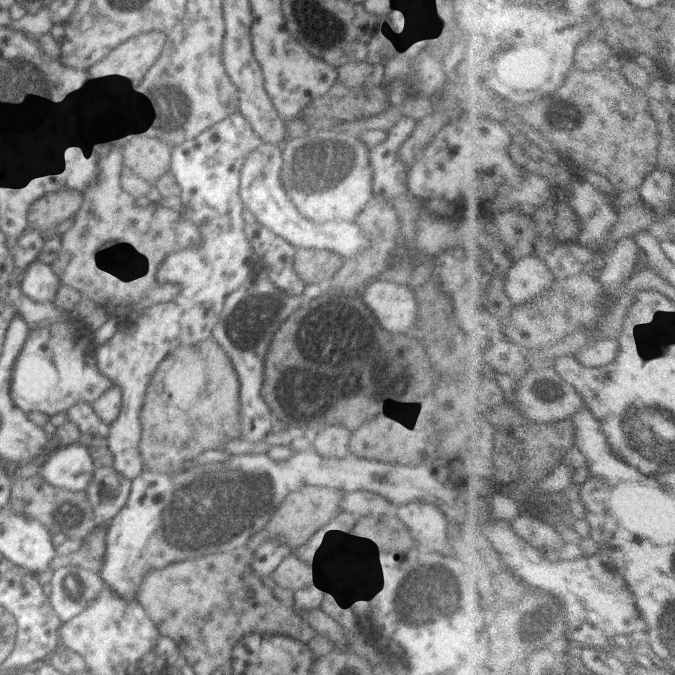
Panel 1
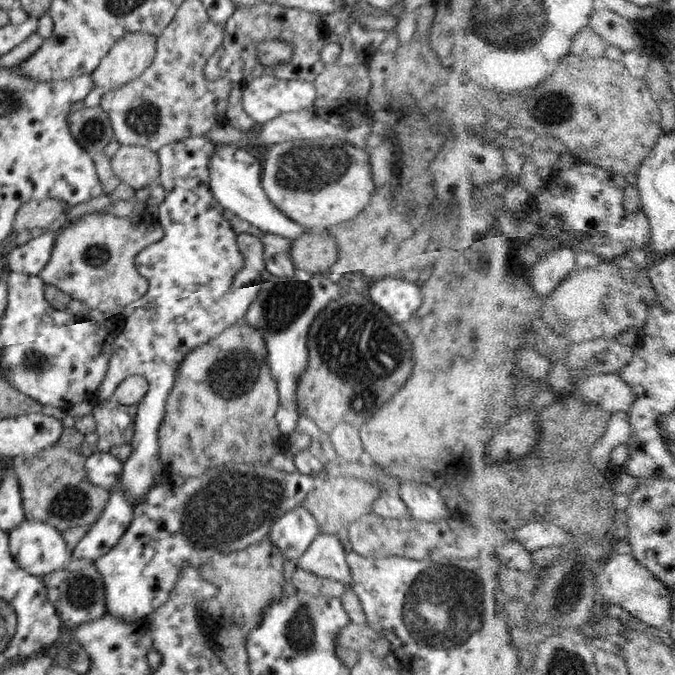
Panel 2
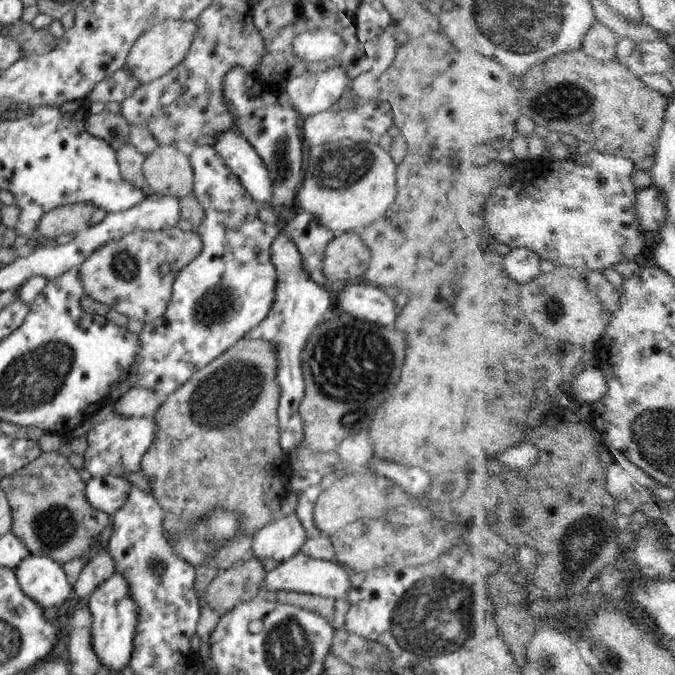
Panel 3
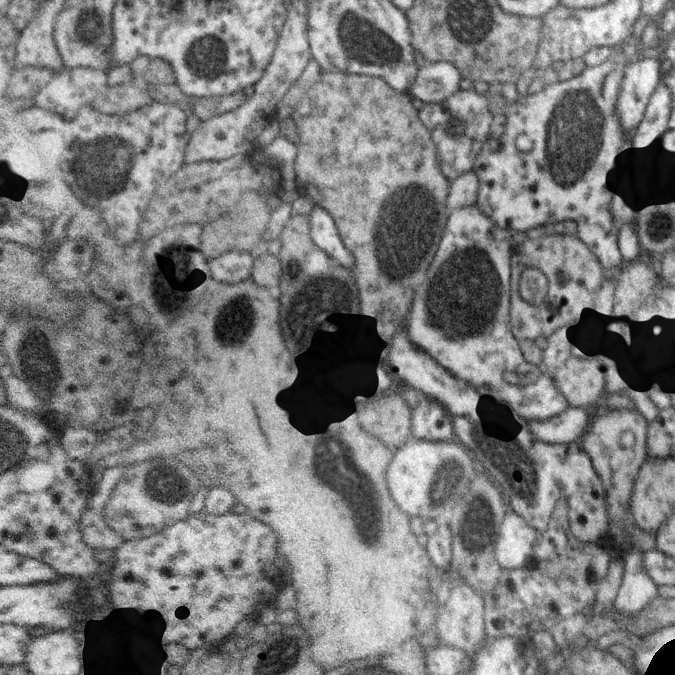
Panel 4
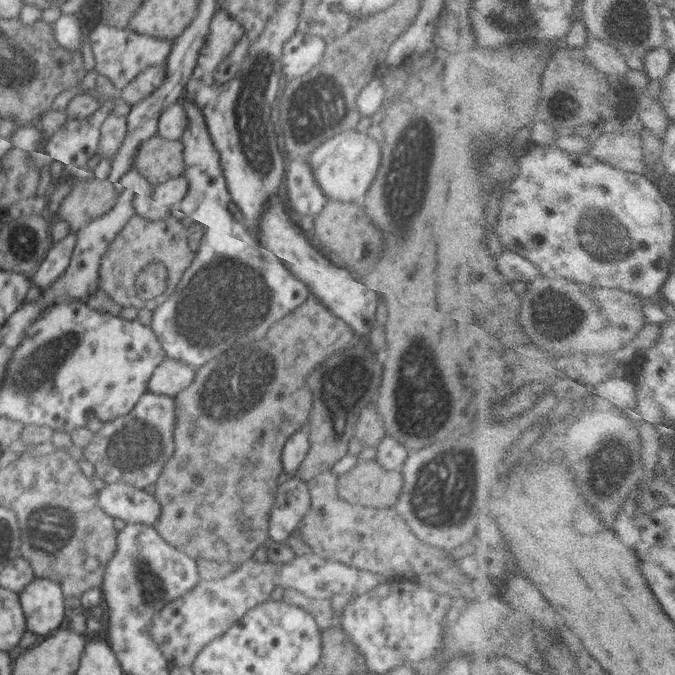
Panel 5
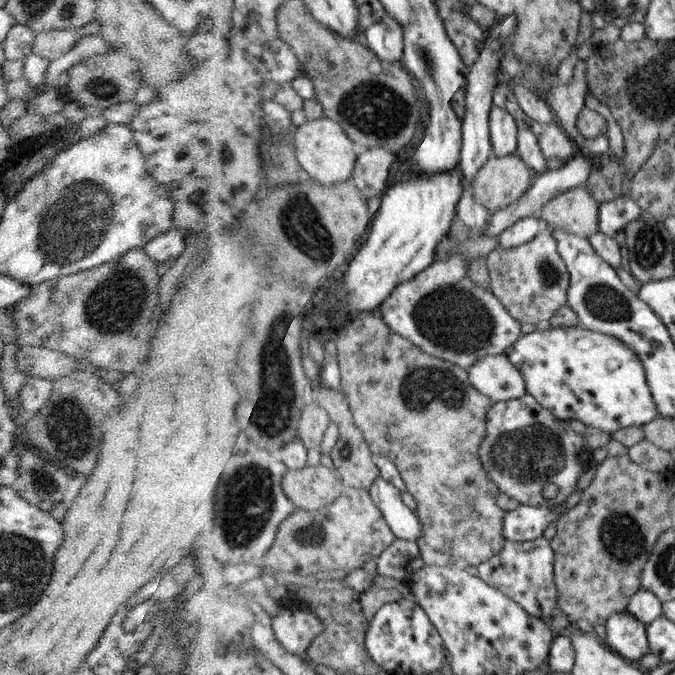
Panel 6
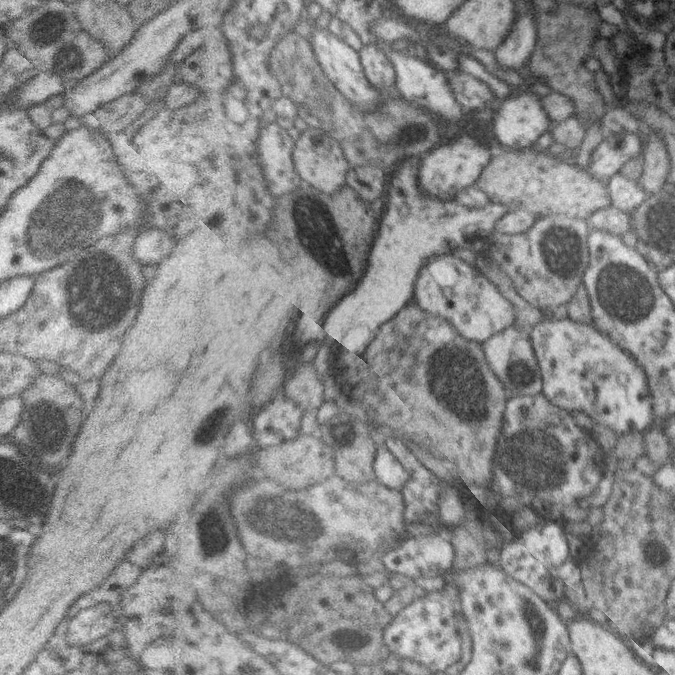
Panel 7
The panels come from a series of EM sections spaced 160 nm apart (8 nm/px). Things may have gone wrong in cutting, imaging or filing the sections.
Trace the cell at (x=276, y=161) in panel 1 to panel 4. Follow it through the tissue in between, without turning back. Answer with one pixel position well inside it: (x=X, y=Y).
(x=569, y=424)

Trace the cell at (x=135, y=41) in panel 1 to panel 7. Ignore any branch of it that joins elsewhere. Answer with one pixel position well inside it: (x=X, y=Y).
(x=483, y=19)

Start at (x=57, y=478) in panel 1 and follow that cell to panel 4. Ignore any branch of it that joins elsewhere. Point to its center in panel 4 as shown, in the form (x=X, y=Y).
(x=435, y=82)

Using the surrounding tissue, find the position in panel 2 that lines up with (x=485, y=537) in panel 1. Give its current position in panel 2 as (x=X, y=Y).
(x=498, y=540)

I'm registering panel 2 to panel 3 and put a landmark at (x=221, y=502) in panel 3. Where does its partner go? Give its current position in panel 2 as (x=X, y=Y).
(x=236, y=482)

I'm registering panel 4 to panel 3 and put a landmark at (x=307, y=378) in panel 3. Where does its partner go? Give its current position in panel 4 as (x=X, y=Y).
(x=350, y=291)

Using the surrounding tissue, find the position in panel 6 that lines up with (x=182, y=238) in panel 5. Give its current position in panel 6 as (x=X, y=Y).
(x=497, y=255)

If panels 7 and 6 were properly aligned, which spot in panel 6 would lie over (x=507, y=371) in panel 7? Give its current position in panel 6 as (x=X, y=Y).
(x=489, y=384)

